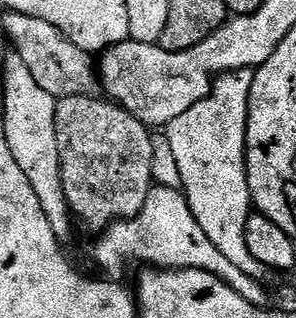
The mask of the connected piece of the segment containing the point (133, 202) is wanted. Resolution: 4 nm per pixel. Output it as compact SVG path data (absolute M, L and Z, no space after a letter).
M83 94L59 99L56 103L56 135L60 153L60 179L64 198L75 221L89 226L95 232L103 232L113 222L124 222L134 217L146 204L146 196L152 191L151 157L153 131L142 125L130 112L104 96Z

